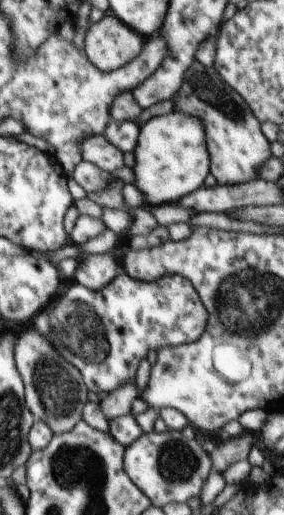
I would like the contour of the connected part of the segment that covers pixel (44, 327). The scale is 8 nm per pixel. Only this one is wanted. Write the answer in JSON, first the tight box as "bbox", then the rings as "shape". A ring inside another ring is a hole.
{"bbox":[33,273,208,394],"shape":[[[127,273],[118,274],[106,287],[100,291],[89,290],[79,283],[75,283],[65,292],[65,294],[57,294],[53,297],[33,318],[33,326],[57,349],[57,352],[66,361],[69,361],[76,369],[79,369],[85,386],[89,391],[99,394],[99,392],[108,392],[118,389],[124,382],[135,379],[139,365],[142,360],[147,358],[149,350],[156,350],[162,346],[177,346],[195,342],[205,330],[208,323],[208,312],[200,299],[195,287],[190,280],[183,278],[181,275],[167,275],[161,279],[157,279],[152,283],[141,282],[131,278]]]}

